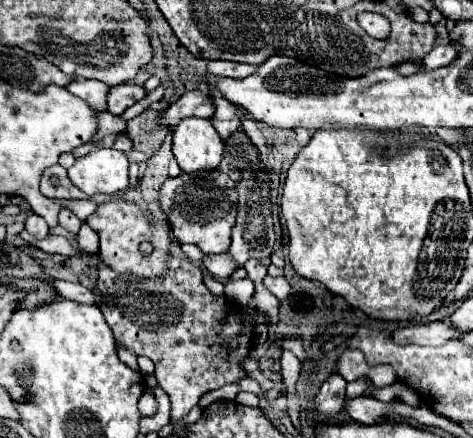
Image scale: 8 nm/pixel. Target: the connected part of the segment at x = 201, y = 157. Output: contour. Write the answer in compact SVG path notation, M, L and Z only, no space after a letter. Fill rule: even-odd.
M186 118L174 128L172 152L184 174L218 170L224 144L210 120Z

